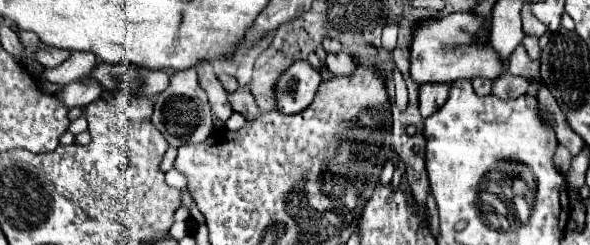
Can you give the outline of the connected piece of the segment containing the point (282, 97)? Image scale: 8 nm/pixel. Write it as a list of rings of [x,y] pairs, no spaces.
[[[295,61],[287,67],[275,85],[275,105],[283,115],[301,113],[307,109],[321,85],[321,75],[307,61]]]

